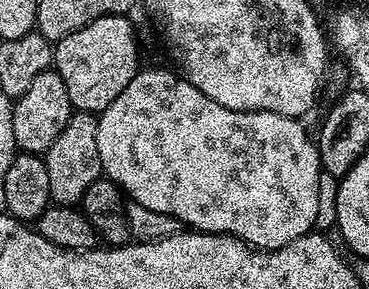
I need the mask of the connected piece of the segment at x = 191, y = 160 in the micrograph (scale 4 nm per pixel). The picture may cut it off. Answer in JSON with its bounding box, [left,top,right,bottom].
[95,68,323,250]

